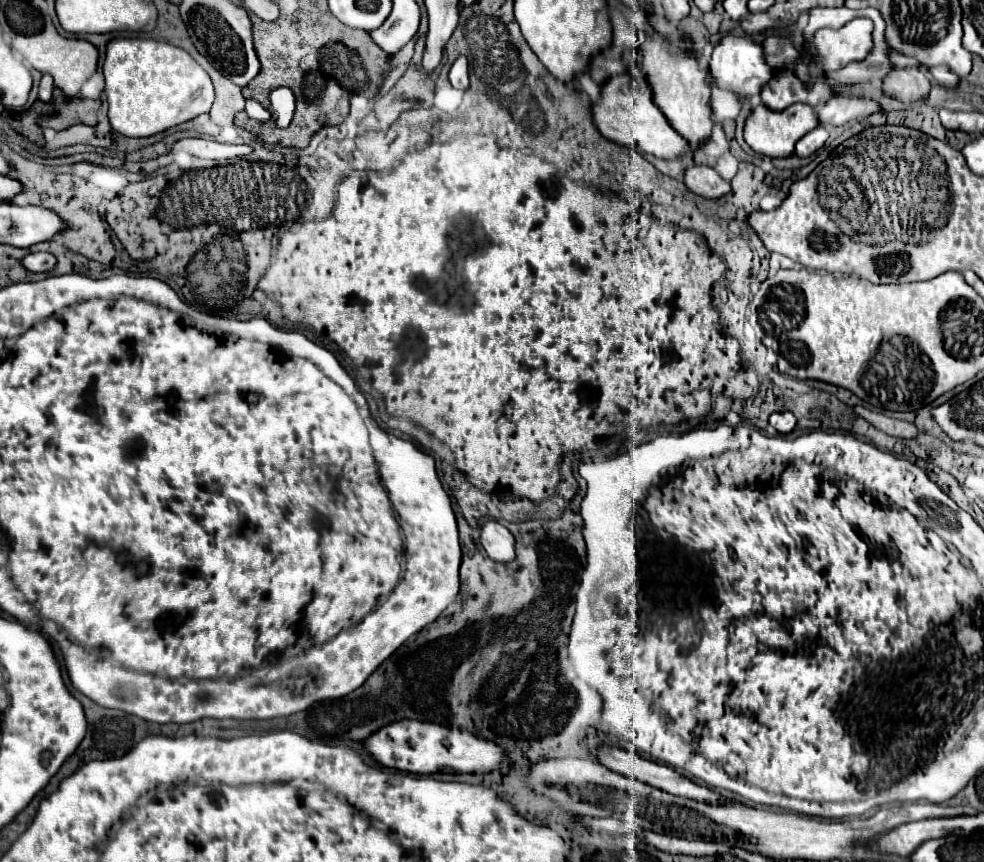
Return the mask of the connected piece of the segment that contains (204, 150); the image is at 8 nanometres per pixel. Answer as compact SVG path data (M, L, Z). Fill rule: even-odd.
M183 138L173 144L175 150L185 150L197 158L209 158L209 160L225 160L225 158L237 158L247 156L251 152L251 146L233 146L233 144L219 144L211 138Z

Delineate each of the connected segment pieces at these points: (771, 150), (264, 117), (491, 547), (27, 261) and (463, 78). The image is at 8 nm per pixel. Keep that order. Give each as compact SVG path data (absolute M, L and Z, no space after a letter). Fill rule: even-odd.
M759 104L753 114L747 118L745 124L745 142L759 154L773 156L773 158L787 158L795 150L795 142L803 138L807 132L815 130L819 126L819 118L815 110L807 104L795 104L787 110L771 110L763 104Z
M247 100L245 112L247 112L249 118L259 120L259 122L269 122L269 118L271 118L271 114L269 114L269 112L259 104L259 102L255 102L255 100Z
M489 520L481 528L481 544L489 558L497 562L515 560L515 538L513 534L495 520Z
M35 252L35 254L27 254L23 258L23 264L31 272L51 272L57 264L57 258L49 252Z
M459 56L453 66L451 66L451 72L449 72L449 80L455 88L459 90L467 90L469 86L469 76L467 76L467 58L465 56Z

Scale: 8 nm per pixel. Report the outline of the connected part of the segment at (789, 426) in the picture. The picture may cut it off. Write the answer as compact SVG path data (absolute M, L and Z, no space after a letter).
M775 412L775 414L771 414L769 424L781 434L789 434L797 426L797 418L793 416L793 412Z

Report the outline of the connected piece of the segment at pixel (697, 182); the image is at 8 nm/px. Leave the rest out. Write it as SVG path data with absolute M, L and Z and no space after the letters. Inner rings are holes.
M693 166L687 168L683 182L687 188L705 198L719 198L731 190L731 184L725 182L713 168L709 166Z

